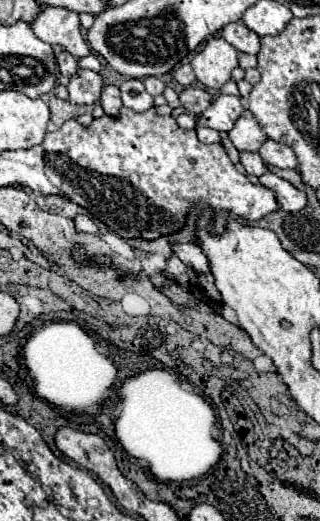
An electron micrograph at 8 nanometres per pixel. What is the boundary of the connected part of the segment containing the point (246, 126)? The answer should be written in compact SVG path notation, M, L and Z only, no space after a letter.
M244 110L242 116L236 120L234 128L228 132L232 144L242 152L242 150L250 150L250 152L258 152L260 146L268 140L268 136L262 132L258 120L254 118L254 114L250 110Z

